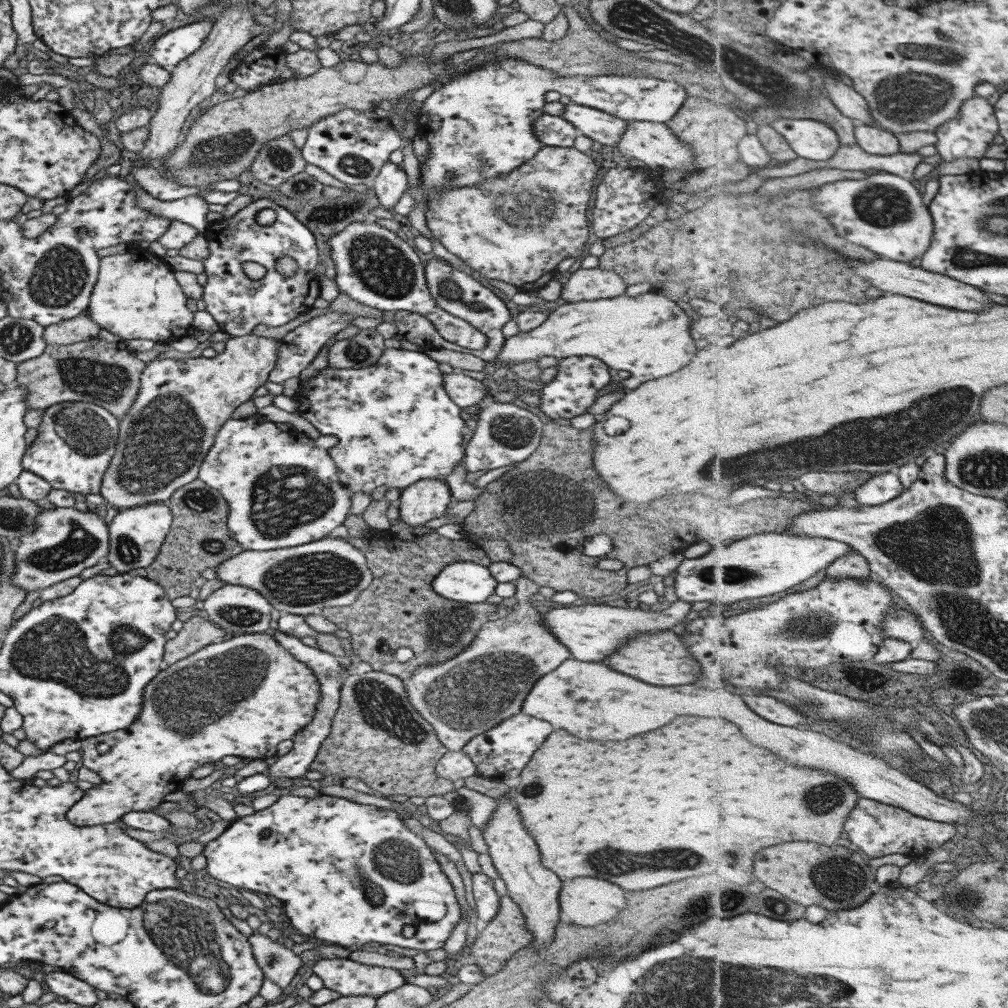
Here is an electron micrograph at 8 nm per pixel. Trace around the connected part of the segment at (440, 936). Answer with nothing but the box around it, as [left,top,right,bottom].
[203,793,461,952]

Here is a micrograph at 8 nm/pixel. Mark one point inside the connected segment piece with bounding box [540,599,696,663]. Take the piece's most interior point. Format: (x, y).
(591, 633)

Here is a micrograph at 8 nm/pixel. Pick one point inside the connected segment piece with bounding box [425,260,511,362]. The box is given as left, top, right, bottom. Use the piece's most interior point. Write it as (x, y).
(458, 294)

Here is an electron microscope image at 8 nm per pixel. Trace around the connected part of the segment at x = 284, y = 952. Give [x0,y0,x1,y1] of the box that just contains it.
[249,932,302,989]

